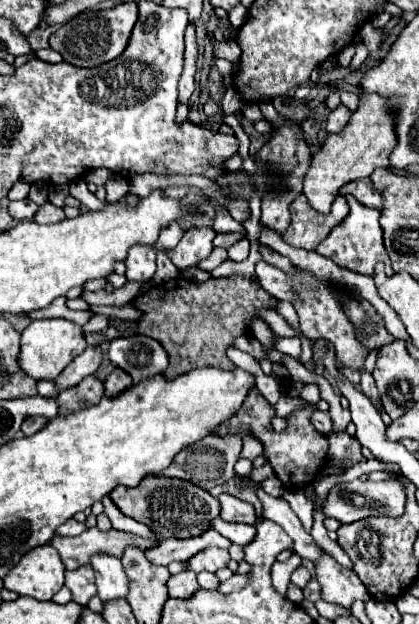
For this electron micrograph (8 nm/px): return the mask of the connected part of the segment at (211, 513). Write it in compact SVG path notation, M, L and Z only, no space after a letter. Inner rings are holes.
M151 476L151 480L143 480L143 484L135 488L115 488L109 494L117 508L125 514L135 518L137 522L147 524L161 540L163 538L195 538L207 532L215 518L219 518L221 506L215 496L207 490L183 482L179 478L165 478L165 476ZM151 496L151 502L149 502Z

